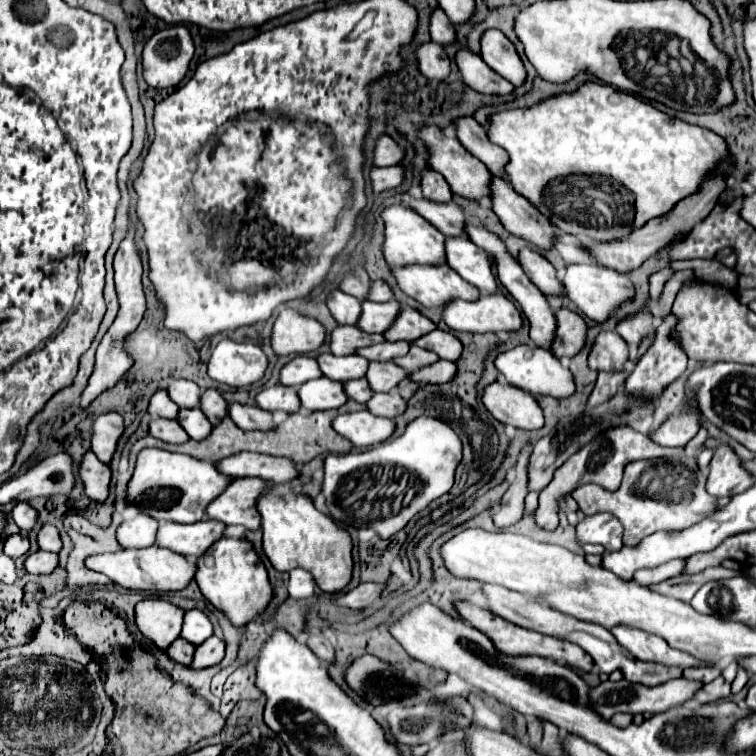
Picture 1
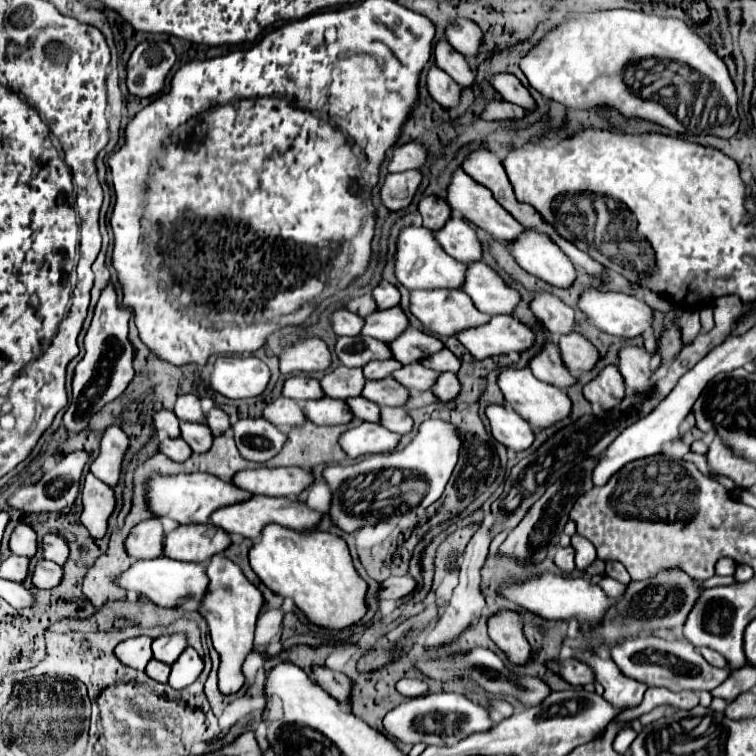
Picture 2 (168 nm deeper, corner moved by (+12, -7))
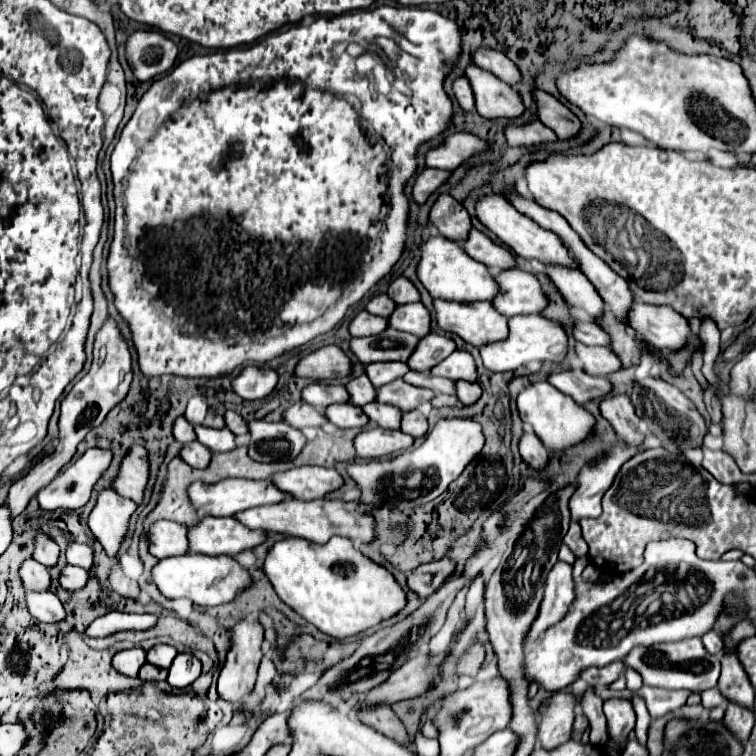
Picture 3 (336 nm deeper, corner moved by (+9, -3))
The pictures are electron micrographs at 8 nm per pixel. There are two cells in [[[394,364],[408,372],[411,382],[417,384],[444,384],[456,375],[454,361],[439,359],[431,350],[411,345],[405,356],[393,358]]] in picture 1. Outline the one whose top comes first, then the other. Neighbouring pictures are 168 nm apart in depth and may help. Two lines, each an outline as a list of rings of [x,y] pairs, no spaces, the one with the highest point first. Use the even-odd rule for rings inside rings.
[[[411,345],[405,356],[393,358],[393,362],[410,375],[415,370],[419,370],[419,368],[432,364],[438,359],[439,356],[437,356],[435,352],[419,348],[419,346]]]
[[[438,359],[436,362],[412,372],[409,379],[417,384],[444,384],[456,375],[456,371],[457,366],[454,361]]]

